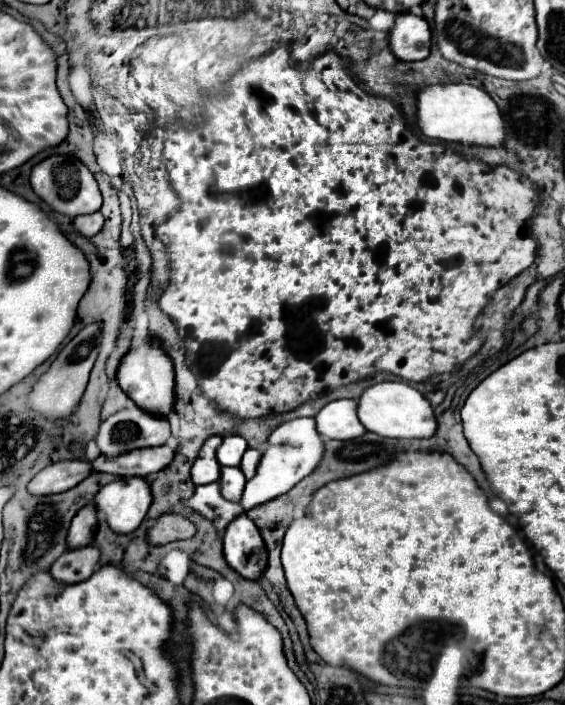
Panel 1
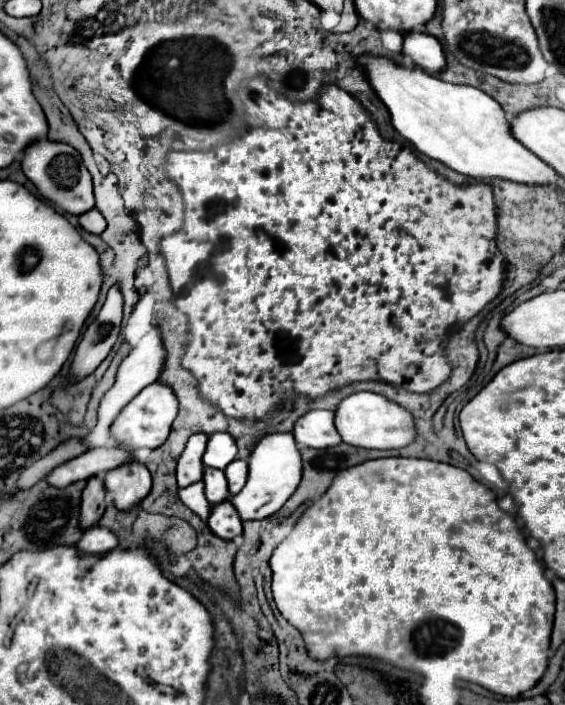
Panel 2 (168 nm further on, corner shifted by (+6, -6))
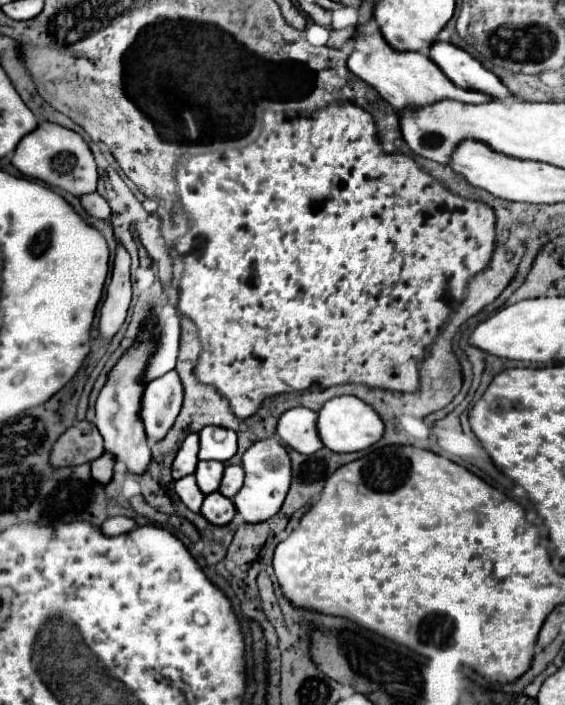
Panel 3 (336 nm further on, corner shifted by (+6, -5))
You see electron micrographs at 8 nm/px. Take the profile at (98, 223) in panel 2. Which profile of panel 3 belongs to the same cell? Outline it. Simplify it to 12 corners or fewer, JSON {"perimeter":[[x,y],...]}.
{"perimeter":[[98,192],[86,194],[82,206],[96,218],[110,218],[110,206]]}

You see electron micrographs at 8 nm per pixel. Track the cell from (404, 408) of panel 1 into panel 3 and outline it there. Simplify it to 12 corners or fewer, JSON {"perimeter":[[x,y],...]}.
{"perimeter":[[356,396],[318,410],[324,448],[364,450],[384,434],[380,416]]}

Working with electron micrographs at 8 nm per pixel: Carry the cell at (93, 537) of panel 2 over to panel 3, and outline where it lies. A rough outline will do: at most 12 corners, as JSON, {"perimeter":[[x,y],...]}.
{"perimeter":[[114,516],[102,524],[106,536],[126,534],[136,528],[130,516]]}

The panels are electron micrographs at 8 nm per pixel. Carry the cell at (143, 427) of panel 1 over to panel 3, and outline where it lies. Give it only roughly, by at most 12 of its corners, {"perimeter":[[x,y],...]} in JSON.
{"perimeter":[[176,370],[146,384],[140,416],[162,440],[182,406]]}

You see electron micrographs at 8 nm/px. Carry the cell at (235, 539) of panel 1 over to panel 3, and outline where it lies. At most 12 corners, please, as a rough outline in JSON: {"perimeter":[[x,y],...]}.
{"perimeter":[[220,492],[204,498],[200,512],[208,522],[224,526],[236,508]]}

